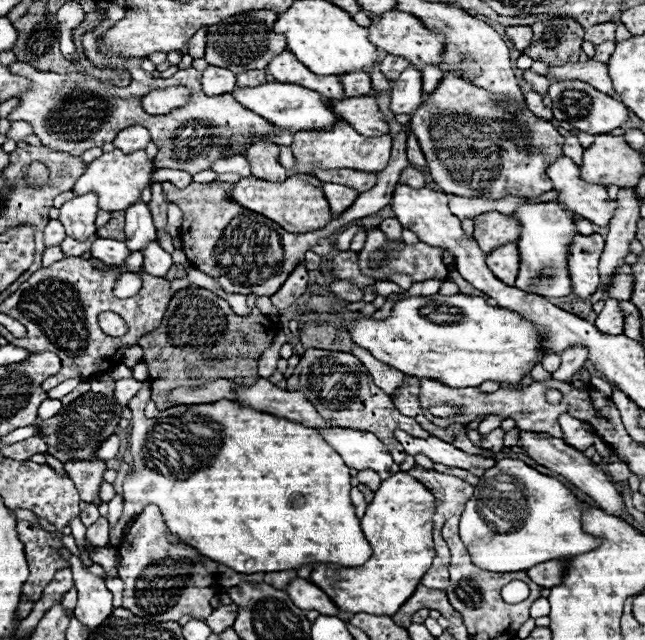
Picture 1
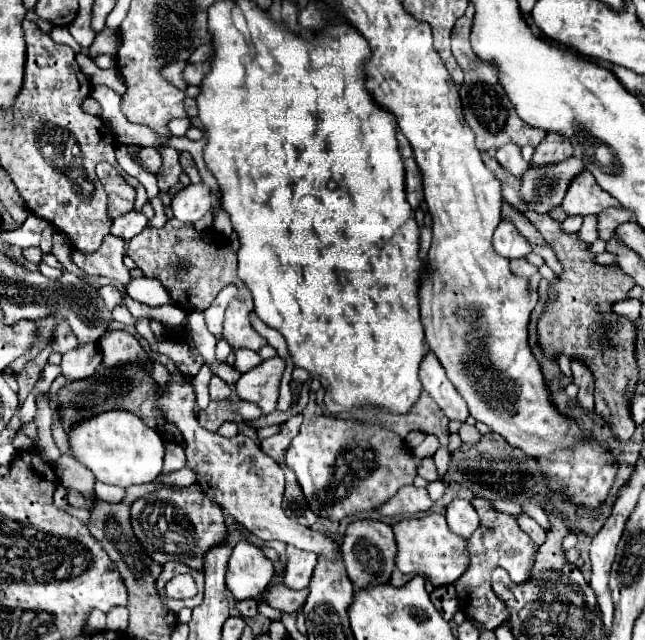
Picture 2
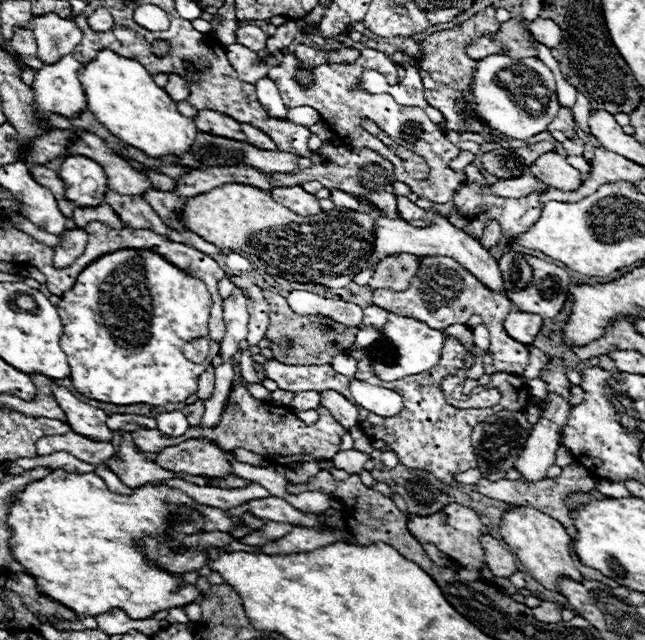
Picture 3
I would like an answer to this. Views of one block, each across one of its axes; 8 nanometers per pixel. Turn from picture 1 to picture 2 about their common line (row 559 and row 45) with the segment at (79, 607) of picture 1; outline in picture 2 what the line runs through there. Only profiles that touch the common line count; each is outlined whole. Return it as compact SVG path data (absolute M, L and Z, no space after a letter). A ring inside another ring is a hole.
M54 26L52 28L52 32L50 32L50 34L48 34L48 36L50 36L50 38L52 38L52 40L54 40L54 42L56 43L60 43L60 44L68 44L68 46L72 46L72 48L74 48L74 52L76 52L76 54L78 54L78 52L80 52L80 46L78 46L78 44L74 44L74 38L72 38L72 36L70 36L70 32L68 32L67 27L58 27L58 26Z

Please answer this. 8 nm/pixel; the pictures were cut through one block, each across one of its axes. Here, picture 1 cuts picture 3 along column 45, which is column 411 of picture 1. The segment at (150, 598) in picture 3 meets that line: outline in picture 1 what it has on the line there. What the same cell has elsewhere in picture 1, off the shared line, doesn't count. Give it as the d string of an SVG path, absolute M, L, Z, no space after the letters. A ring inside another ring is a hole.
M398 472L384 480L374 492L366 514L360 520L362 532L372 546L372 556L366 564L344 568L334 564L316 564L310 582L324 590L340 612L366 612L376 616L392 616L416 590L420 578L428 572L434 560L432 544L432 510L434 498L430 490L408 476Z

